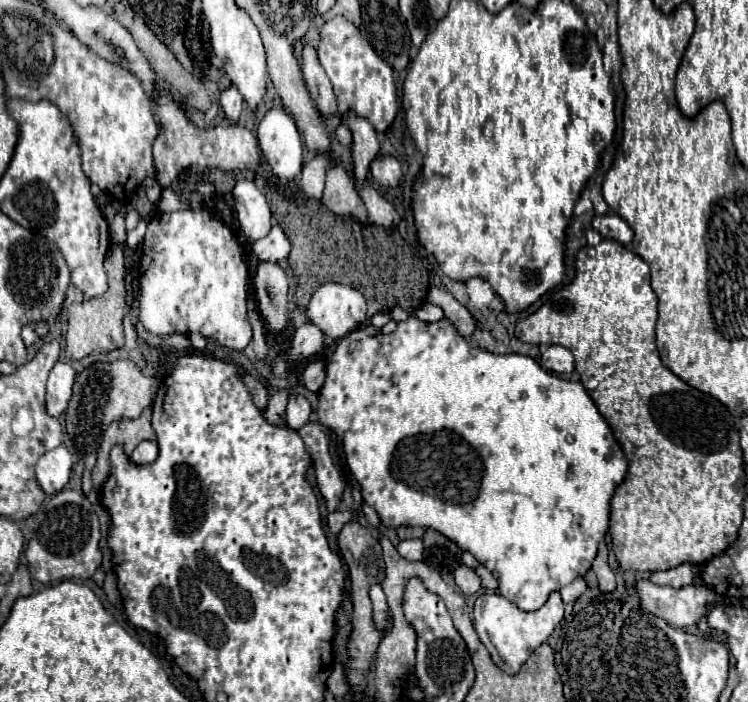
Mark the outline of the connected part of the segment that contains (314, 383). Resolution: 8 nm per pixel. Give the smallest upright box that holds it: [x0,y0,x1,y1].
[302,361,326,393]

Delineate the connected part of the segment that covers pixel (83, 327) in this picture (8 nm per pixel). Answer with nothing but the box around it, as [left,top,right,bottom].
[66,247,126,359]

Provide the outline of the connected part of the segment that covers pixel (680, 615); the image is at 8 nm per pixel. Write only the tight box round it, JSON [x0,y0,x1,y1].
[634,579,724,627]

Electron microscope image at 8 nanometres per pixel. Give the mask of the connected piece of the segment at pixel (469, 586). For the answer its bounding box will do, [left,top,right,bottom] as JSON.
[454,565,480,595]

